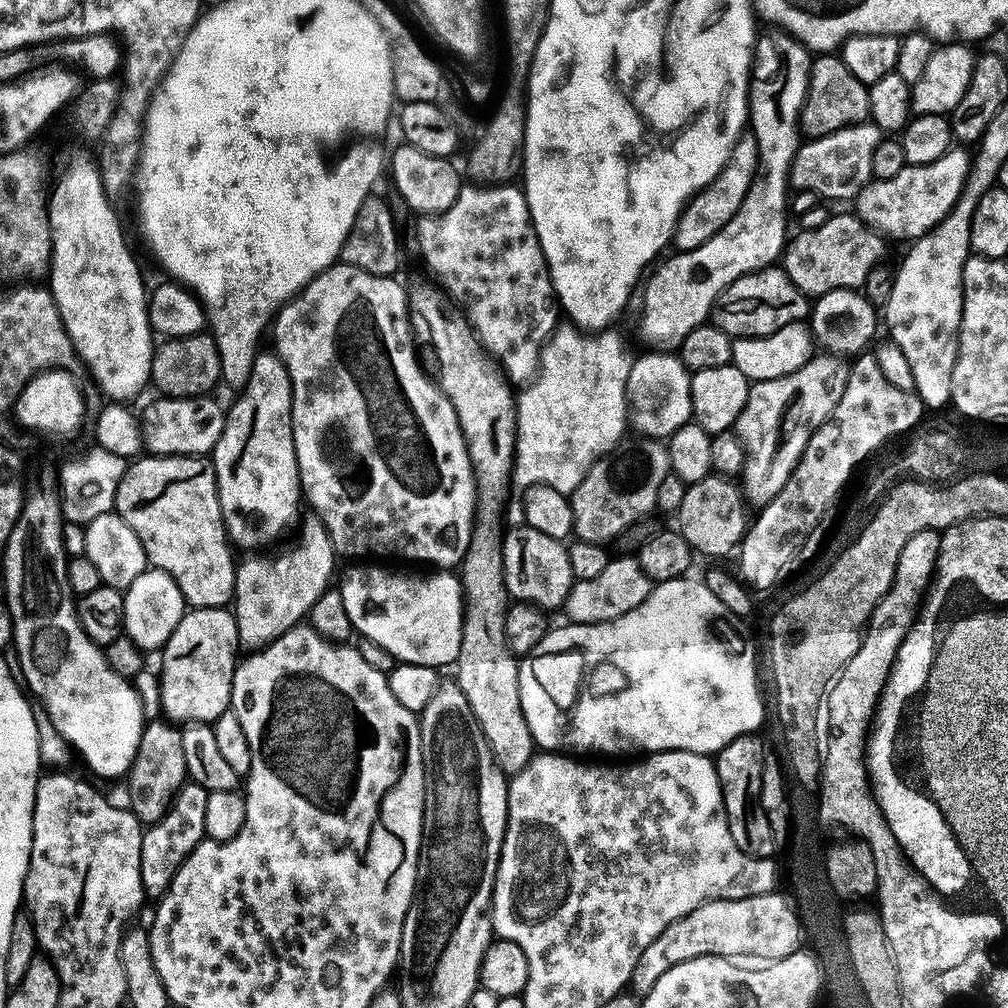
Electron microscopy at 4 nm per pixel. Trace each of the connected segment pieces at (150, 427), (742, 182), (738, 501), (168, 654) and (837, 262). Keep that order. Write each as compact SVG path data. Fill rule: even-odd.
M211 395L185 400L156 398L138 416L145 453L153 456L204 456L215 448L224 429L225 409Z
M745 130L737 137L724 167L681 210L680 217L676 220L676 228L672 231L671 243L677 244L675 247L681 252L689 252L714 238L714 234L718 234L718 230L722 230L722 226L726 226L726 222L730 222L730 218L734 218L734 214L742 206L759 164L760 151L756 135Z
M709 474L697 484L688 485L678 513L678 531L686 538L693 553L700 555L701 552L704 556L728 556L732 552L733 555L740 541L744 539L746 531L744 508L746 509L746 502L741 489L731 479Z
M227 607L185 611L160 656L160 708L169 721L215 722L232 703L232 674L238 663L236 617Z
M829 215L826 222L817 228L797 231L797 236L787 241L782 253L782 267L785 274L802 290L805 296L817 298L835 288L859 289L866 274L881 261L884 244L881 233L864 224L859 216Z

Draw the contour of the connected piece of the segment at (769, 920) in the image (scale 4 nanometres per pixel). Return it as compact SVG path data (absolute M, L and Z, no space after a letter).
M773 891L762 894L761 896L747 896L737 900L706 900L698 905L690 914L678 918L638 958L638 962L632 971L630 988L637 997L643 998L648 995L648 991L666 974L668 968L673 968L678 962L686 962L690 958L699 956L726 956L729 958L740 958L736 956L761 956L761 961L775 962L788 956L791 952L797 951L801 947L802 924L798 919L797 909L786 905L782 899L775 898Z

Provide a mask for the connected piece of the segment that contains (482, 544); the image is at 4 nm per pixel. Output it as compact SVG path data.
M420 284L410 292L410 308L428 323L428 336L432 339L432 348L436 351L436 364L440 367L438 387L444 397L454 406L464 441L468 447L468 457L472 463L472 477L476 480L476 510L472 525L472 541L463 560L458 565L460 586L464 597L464 623L461 626L461 650L454 661L460 667L454 676L455 683L466 694L470 708L474 710L476 721L496 758L496 766L505 774L515 774L528 764L534 755L534 741L530 726L522 714L520 701L520 665L517 653L508 646L506 638L506 614L510 597L506 578L504 577L504 503L508 500L508 487L512 484L512 472L516 462L516 396L509 377L502 371L501 365L494 359L492 352L478 339L467 319L459 320L448 316L444 309L444 300L436 288Z

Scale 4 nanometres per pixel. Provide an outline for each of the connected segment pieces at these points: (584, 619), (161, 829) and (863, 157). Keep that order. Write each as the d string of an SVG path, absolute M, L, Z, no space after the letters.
M620 554L609 559L606 570L601 570L596 577L575 581L570 594L566 594L562 612L574 624L605 624L614 618L622 618L622 614L630 614L634 606L649 596L653 587L654 581L642 570L635 555Z
M186 782L177 792L168 812L157 824L149 824L143 829L142 850L140 851L140 881L145 897L159 898L168 891L174 874L180 864L195 850L206 833L206 798L209 791L202 785Z
M840 128L829 136L808 138L801 143L790 171L790 180L793 185L800 184L796 186L814 186L821 197L851 201L858 191L856 179L860 179L860 182L869 179L868 163L871 157L871 147L867 143L860 144L860 136L856 130Z

